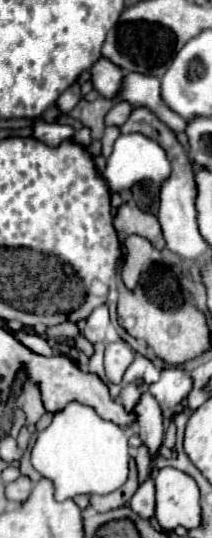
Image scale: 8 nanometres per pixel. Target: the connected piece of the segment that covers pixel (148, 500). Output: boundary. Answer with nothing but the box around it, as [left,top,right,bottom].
[130,478,154,522]

